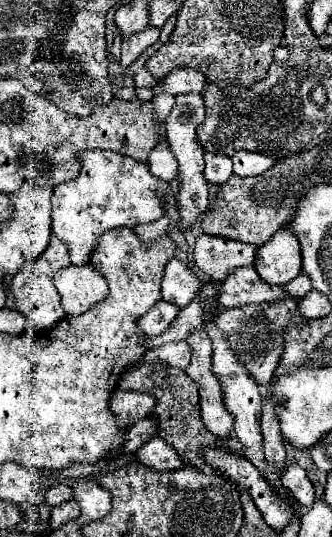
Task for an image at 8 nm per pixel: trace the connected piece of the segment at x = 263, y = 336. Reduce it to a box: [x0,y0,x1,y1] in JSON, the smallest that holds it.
[216,299,308,387]

